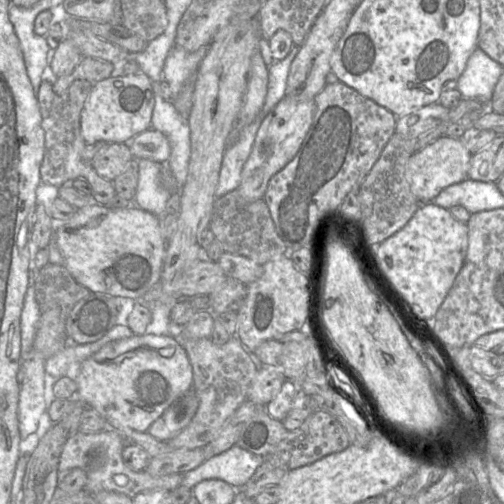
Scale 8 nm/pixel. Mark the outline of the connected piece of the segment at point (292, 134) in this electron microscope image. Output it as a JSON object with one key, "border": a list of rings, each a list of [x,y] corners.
{"border":[[[284,96],[261,122],[242,172],[237,190],[248,202],[264,197],[271,177],[285,167],[299,151],[312,124],[315,111],[314,100],[297,101]]]}

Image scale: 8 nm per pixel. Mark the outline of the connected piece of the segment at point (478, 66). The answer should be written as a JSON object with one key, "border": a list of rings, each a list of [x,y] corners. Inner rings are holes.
{"border":[[[477,48],[469,57],[456,89],[464,99],[490,102],[494,88],[503,72],[503,66]]]}

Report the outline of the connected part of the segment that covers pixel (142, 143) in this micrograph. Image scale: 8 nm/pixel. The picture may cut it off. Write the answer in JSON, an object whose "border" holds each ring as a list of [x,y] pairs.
{"border":[[[147,129],[125,142],[134,159],[148,159],[166,163],[170,156],[170,145],[167,137],[158,130]]]}

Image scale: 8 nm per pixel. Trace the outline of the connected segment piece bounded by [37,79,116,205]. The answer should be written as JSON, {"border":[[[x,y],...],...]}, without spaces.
{"border":[[[84,79],[74,80],[65,92],[56,94],[53,90],[54,82],[55,80],[43,80],[37,93],[45,133],[45,152],[40,167],[41,180],[45,184],[60,187],[67,180],[83,178],[91,185],[95,202],[107,205],[116,193],[112,181],[99,176],[90,162],[82,159],[86,142],[81,135],[80,115],[93,84]]]}

